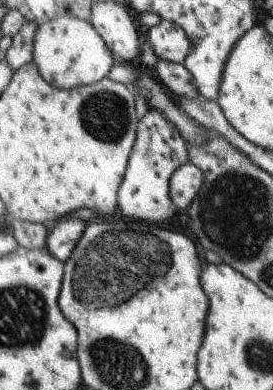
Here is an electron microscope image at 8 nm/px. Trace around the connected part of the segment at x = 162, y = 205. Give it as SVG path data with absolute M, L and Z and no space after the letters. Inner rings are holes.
M156 109L139 119L135 141L116 197L116 214L145 222L160 222L178 212L168 194L170 175L187 160L187 148L177 128Z

